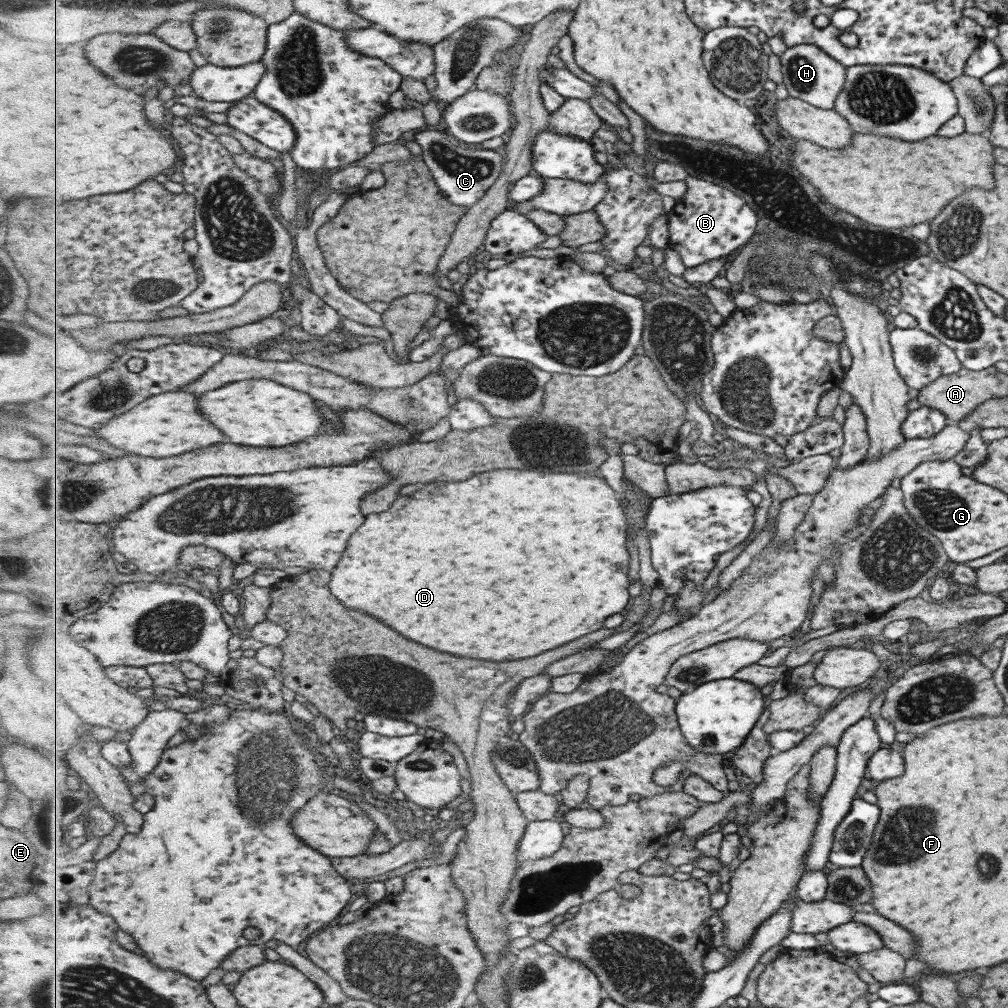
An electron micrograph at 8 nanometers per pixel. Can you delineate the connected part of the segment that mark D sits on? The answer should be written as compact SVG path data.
M507 468L479 473L463 481L429 483L410 495L403 495L391 510L371 514L369 520L365 520L365 524L357 530L357 536L351 538L345 560L341 560L332 572L331 589L343 604L349 604L349 608L369 612L391 628L397 628L403 636L441 652L495 662L536 657L547 650L563 647L563 644L580 639L585 634L591 635L601 630L609 616L625 612L632 601L632 596L629 596L632 583L627 576L631 564L631 554L627 550L627 528L628 515L620 495L597 473L545 474Z

